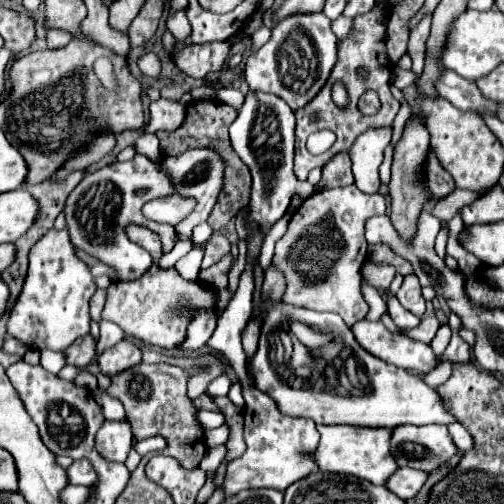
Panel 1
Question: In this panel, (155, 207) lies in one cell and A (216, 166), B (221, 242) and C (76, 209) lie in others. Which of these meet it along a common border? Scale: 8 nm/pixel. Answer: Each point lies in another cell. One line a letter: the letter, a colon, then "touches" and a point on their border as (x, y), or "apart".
A: touches (191, 209)
B: apart
C: touches (153, 219)

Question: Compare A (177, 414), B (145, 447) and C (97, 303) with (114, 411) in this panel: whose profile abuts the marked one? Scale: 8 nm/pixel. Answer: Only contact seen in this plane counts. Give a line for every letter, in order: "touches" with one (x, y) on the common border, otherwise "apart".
A: touches (118, 399)
B: apart
C: apart

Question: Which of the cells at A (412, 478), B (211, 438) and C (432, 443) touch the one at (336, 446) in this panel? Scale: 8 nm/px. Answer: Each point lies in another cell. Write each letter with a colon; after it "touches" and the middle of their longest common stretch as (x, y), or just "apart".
A: touches (390, 475)
B: apart
C: touches (391, 449)

